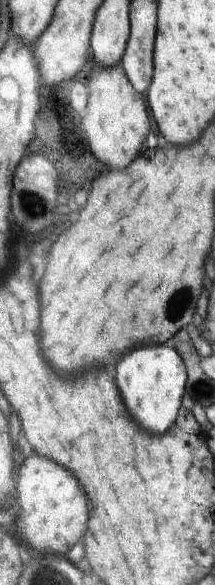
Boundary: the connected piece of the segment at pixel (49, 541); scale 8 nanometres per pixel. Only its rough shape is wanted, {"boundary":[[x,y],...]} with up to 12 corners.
{"boundary":[[36,453],[23,462],[16,514],[50,554],[86,536],[78,478]]}

